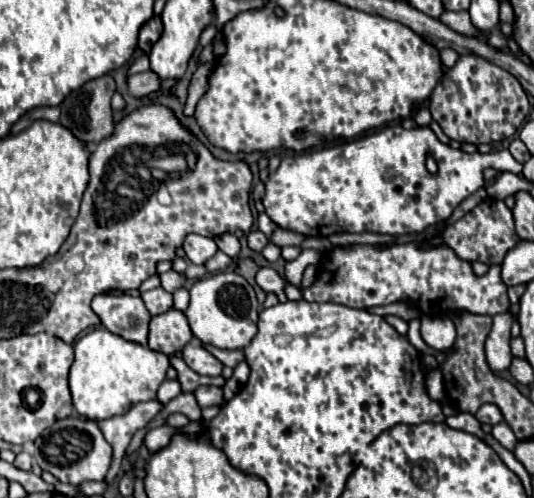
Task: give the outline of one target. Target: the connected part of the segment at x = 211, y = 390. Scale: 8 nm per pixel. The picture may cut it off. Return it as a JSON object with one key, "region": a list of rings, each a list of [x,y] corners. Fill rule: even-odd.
{"region":[[[198,387],[194,391],[194,397],[200,407],[222,405],[222,389],[220,387]]]}

